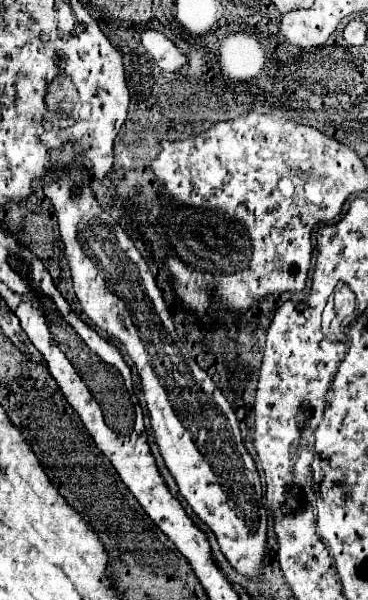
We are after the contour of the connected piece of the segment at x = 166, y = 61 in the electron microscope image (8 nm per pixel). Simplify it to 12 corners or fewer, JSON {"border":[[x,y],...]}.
{"border":[[144,31],[142,45],[162,71],[186,65],[180,49],[158,31]]}

